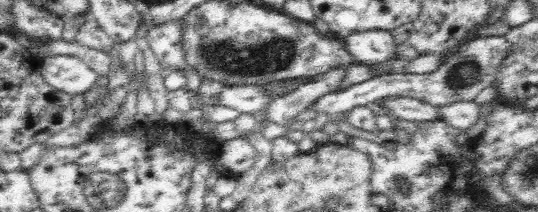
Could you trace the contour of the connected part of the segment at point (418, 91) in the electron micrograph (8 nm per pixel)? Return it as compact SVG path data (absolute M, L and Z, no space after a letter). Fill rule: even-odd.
M504 34L473 39L463 42L452 54L445 55L442 66L429 74L384 74L370 78L366 82L354 84L346 90L336 90L318 98L310 108L321 113L339 113L352 110L356 106L376 103L388 96L408 96L427 102L432 106L448 106L454 102L472 102L482 90L492 87L498 67L509 50L509 42Z

